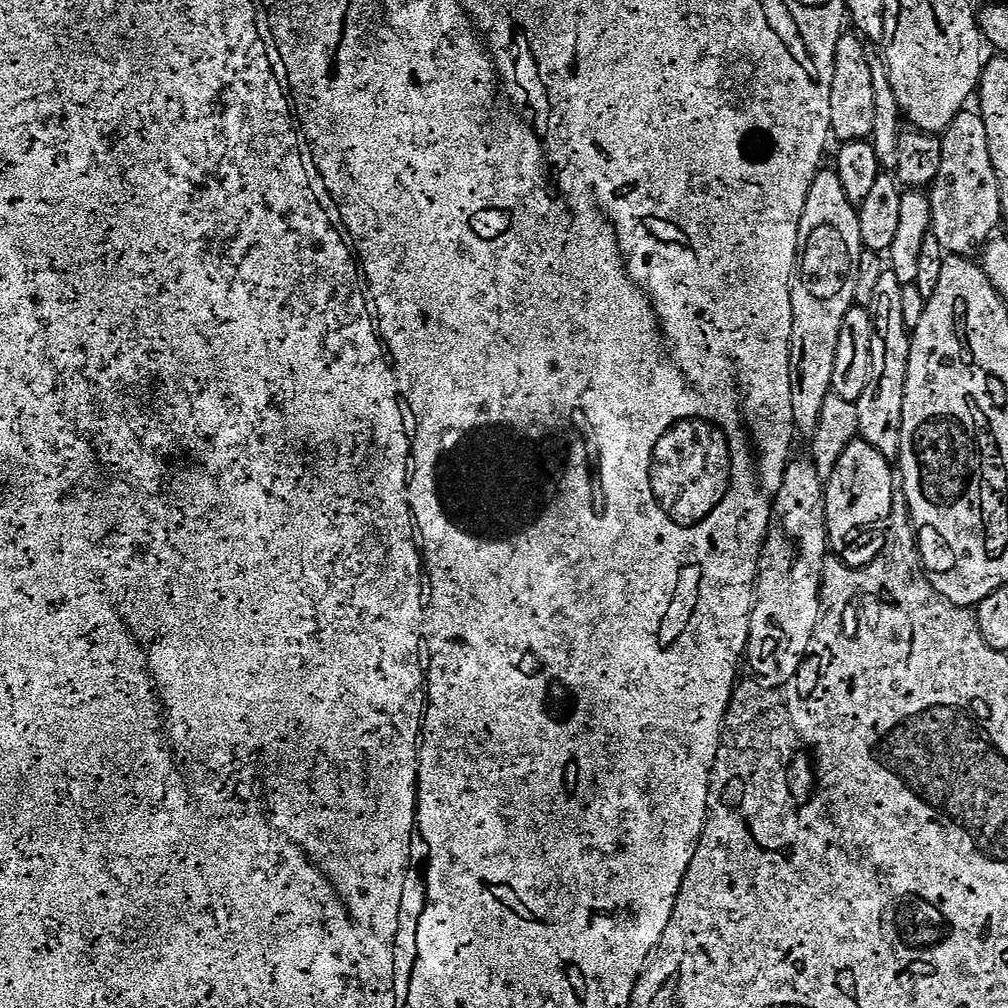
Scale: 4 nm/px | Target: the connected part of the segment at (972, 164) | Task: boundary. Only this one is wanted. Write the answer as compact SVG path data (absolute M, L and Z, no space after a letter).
M979 111L959 112L954 122L950 122L950 126L943 132L940 140L940 165L936 181L930 186L930 199L931 239L936 239L937 246L952 256L979 257L985 245L993 239L994 230L1002 219L998 178L990 162L986 126Z

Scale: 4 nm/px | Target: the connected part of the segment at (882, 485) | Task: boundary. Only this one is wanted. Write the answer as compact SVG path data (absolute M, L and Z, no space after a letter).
M862 438L851 439L844 448L825 483L825 524L832 550L848 541L854 527L882 518L888 512L888 504L896 499L896 480L889 464L887 457Z

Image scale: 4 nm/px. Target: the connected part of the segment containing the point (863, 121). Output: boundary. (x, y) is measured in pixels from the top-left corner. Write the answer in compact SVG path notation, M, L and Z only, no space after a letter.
M845 31L838 38L834 74L830 90L829 129L837 141L868 140L874 130L875 90L873 65L864 57L865 41L855 31Z

